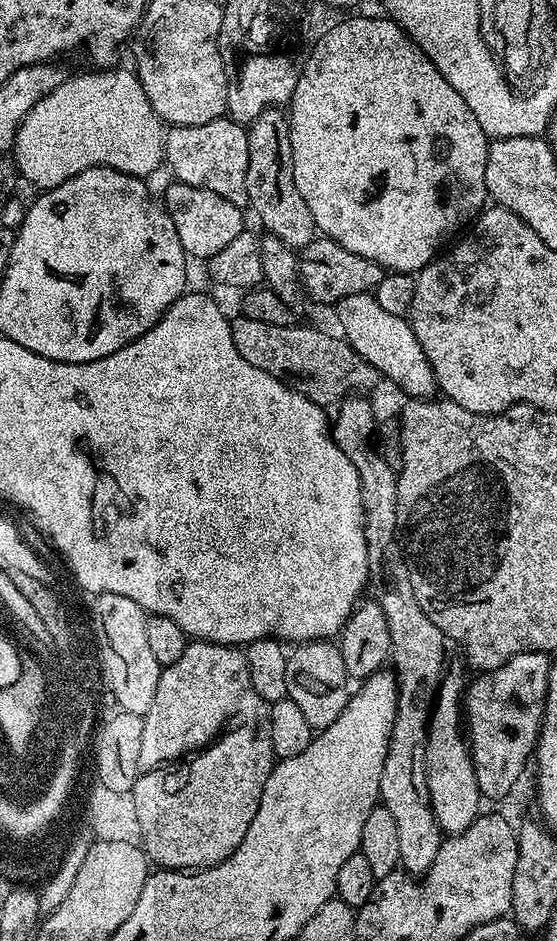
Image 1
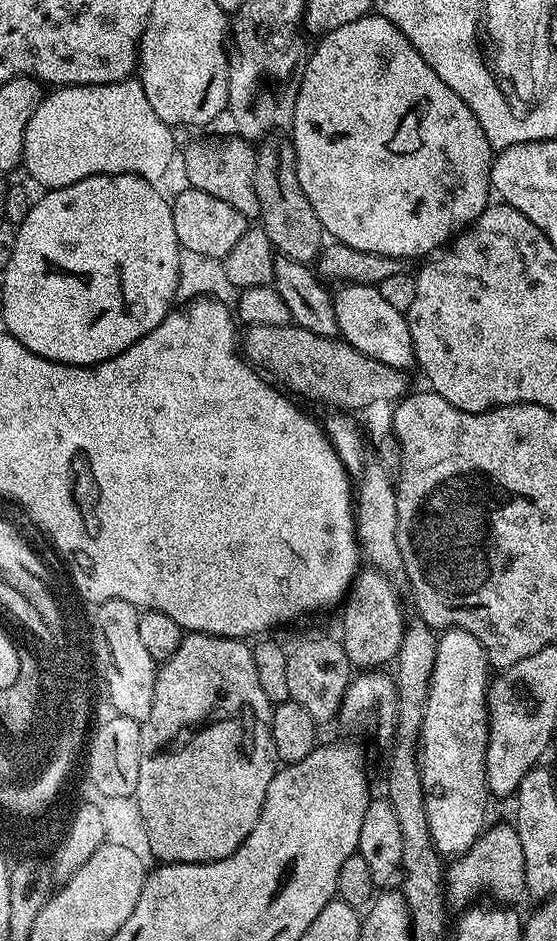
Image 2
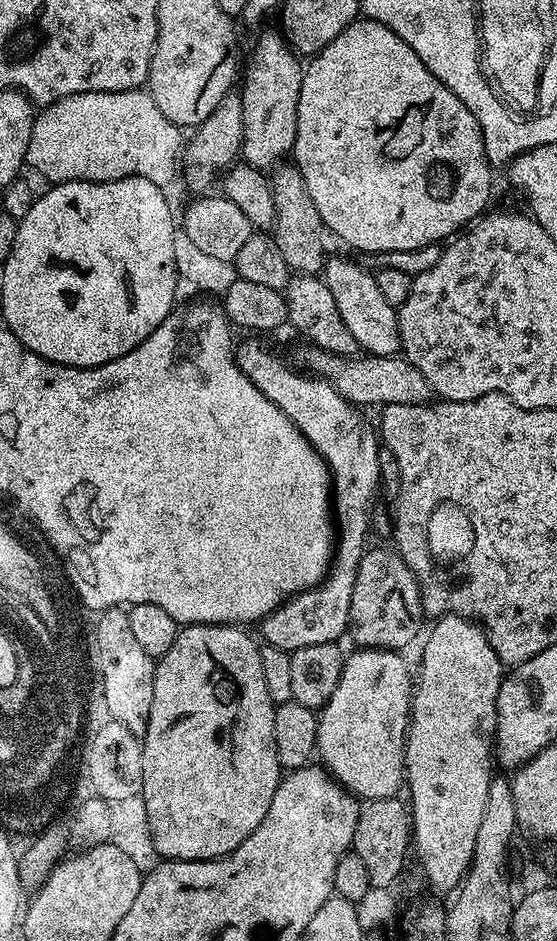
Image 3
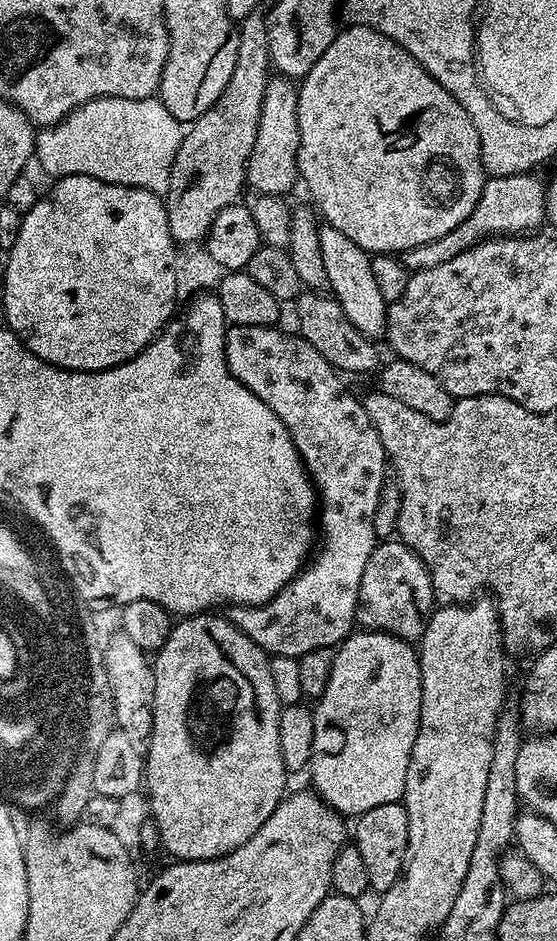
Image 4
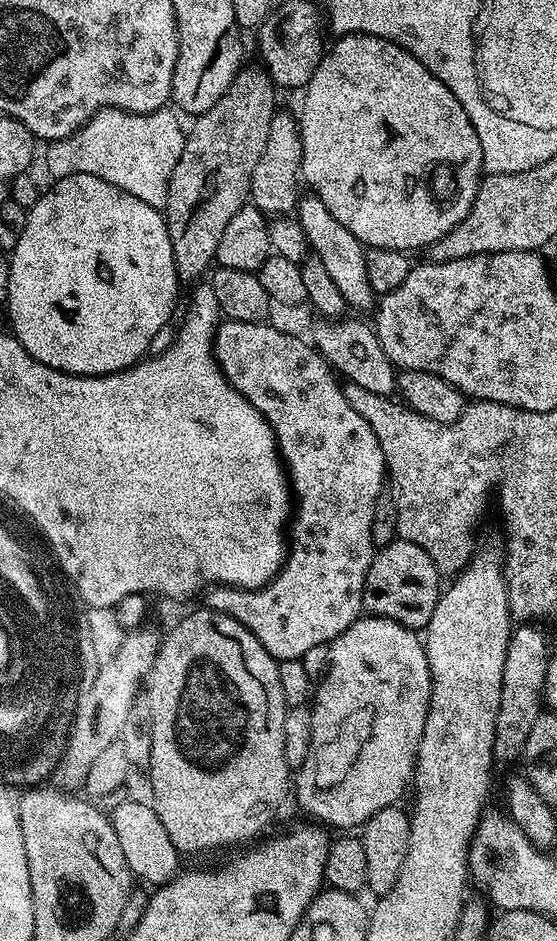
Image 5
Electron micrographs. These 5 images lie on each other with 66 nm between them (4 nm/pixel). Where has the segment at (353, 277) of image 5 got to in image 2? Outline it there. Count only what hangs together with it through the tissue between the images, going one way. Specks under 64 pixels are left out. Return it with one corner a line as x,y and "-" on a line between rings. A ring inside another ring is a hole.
346,284
337,289
334,292
334,318
340,327
342,339
362,350
362,354
378,358
378,362
386,362
386,366
411,369
416,363
416,355
412,349
407,315
394,310
390,302
382,298
379,287
371,284

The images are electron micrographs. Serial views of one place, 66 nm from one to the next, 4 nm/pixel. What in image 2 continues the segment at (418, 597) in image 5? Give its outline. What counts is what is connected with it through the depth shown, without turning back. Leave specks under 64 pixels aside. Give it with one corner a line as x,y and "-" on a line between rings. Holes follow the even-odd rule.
371,566
365,569
357,573
343,601
340,639
353,669
376,670
395,661
404,637
406,619
402,616
402,604
395,583

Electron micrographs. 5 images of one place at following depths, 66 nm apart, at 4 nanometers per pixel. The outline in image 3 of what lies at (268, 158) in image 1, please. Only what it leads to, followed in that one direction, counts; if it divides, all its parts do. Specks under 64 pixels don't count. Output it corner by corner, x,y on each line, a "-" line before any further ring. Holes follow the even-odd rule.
281,163
271,173
270,185
276,211
274,235
282,258
286,258
286,266
293,273
302,276
315,276
323,273
326,263
326,255
324,256
326,229
318,210
314,210
314,202
310,202
306,182
302,182
302,174
296,169
295,163

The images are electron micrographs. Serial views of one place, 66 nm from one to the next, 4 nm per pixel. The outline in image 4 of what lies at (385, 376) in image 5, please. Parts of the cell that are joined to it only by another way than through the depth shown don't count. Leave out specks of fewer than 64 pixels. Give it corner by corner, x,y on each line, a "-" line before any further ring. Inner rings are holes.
304,290
296,297
294,307
296,324
300,327
297,328
299,335
303,336
307,344
314,346
314,350
318,350
318,354
322,354
322,358
326,358
326,362
331,364
337,373
375,373
381,367
382,359
380,360
376,353
377,345
369,340
366,334
362,334
362,330
358,330
358,326
350,322
350,318
346,318
342,306
331,295
321,294
316,290

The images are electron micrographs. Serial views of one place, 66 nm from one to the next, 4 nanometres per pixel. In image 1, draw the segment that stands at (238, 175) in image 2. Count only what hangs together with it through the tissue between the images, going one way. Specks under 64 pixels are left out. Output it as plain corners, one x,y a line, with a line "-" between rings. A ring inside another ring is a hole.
221,118
198,126
169,127
164,137
164,158
179,183
210,190
241,210
249,207
246,166
250,162
250,146
245,125

